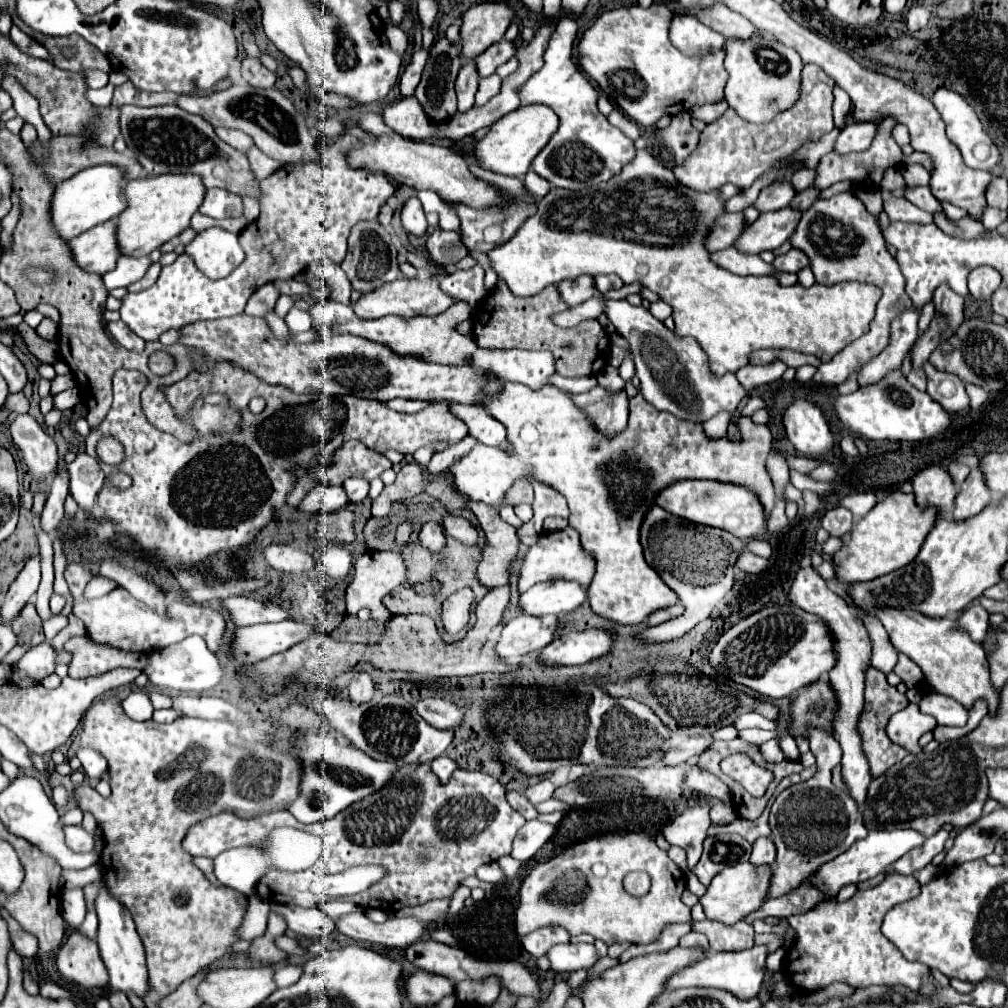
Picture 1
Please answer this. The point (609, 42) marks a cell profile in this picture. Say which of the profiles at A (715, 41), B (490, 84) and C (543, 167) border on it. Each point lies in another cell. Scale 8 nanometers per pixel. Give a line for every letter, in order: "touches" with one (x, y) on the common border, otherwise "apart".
A: touches (681, 50)
B: apart
C: touches (582, 69)

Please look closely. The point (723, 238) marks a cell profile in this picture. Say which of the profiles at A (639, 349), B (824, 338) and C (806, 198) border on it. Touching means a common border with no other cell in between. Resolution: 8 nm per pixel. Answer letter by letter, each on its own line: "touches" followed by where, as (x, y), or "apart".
A: apart
B: touches (707, 233)
C: apart

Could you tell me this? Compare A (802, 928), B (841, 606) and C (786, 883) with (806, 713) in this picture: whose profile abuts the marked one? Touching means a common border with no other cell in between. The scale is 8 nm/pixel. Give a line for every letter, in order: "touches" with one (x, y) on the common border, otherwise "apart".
A: apart
B: touches (837, 700)
C: touches (820, 729)

